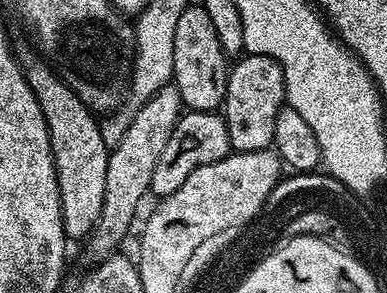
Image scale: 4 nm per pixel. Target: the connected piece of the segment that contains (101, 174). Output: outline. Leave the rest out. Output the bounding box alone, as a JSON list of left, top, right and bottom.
[24,64,109,241]

